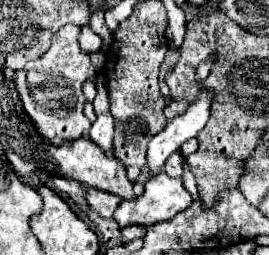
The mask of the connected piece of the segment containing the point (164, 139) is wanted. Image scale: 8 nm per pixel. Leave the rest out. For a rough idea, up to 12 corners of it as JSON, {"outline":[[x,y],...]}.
{"outline":[[213,90],[175,116],[149,142],[147,166],[153,174],[195,138],[209,120]]}

